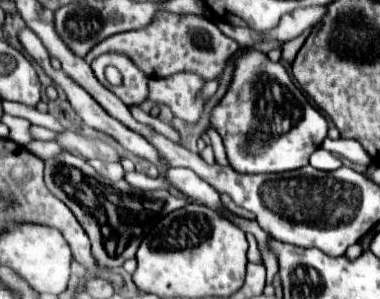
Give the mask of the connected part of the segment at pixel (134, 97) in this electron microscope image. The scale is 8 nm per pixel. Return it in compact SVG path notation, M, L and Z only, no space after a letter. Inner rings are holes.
M102 54L92 62L92 70L96 78L110 90L114 92L124 104L142 104L148 96L148 76L144 76L134 64L126 60L126 56L118 54ZM107 67L115 67L122 74L122 84L112 86L106 82L105 70Z

